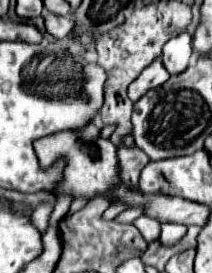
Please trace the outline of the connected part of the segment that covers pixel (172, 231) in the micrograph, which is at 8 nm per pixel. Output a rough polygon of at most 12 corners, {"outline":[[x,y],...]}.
{"outline":[[162,225],[162,243],[176,243],[184,235],[184,225]]}

